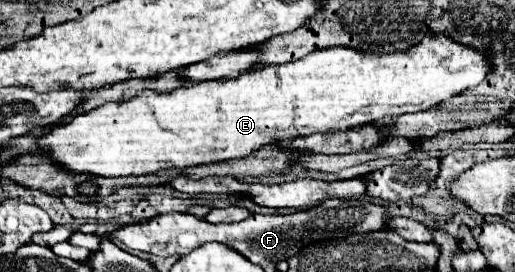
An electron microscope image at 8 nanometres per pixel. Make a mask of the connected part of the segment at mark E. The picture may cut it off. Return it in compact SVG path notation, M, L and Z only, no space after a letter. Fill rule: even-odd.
M428 33L424 37L424 41L420 45L416 45L414 49L400 53L372 53L372 51L358 51L358 49L348 49L348 47L332 47L332 49L322 49L322 51L314 51L310 55L306 55L304 59L292 61L292 63L284 63L284 65L270 65L258 71L246 71L236 79L226 79L226 81L204 81L204 83L194 83L194 85L186 85L180 89L174 89L170 93L156 93L156 91L142 91L138 97L134 97L132 101L126 103L108 103L100 109L88 111L84 115L74 117L70 123L66 125L58 125L56 129L52 129L48 135L38 137L38 145L40 149L46 149L48 155L58 161L60 165L64 165L64 169L68 171L76 171L76 173L94 173L94 175L104 175L104 177L120 177L120 175L148 175L148 173L158 173L162 169L186 169L186 167L194 167L194 165L204 165L204 163L216 163L216 161L224 161L224 159L234 159L234 157L246 157L258 149L262 149L268 143L276 143L282 139L294 139L294 137L304 137L304 135L312 135L312 133L326 133L326 131L346 131L382 117L396 117L396 115L404 115L404 113L416 113L416 111L424 111L424 109L432 109L436 107L442 99L450 99L454 95L460 95L462 91L478 85L482 79L486 79L486 73L490 73L490 61L482 51L476 51L472 47L464 47L454 43L450 37L436 37L434 33Z

